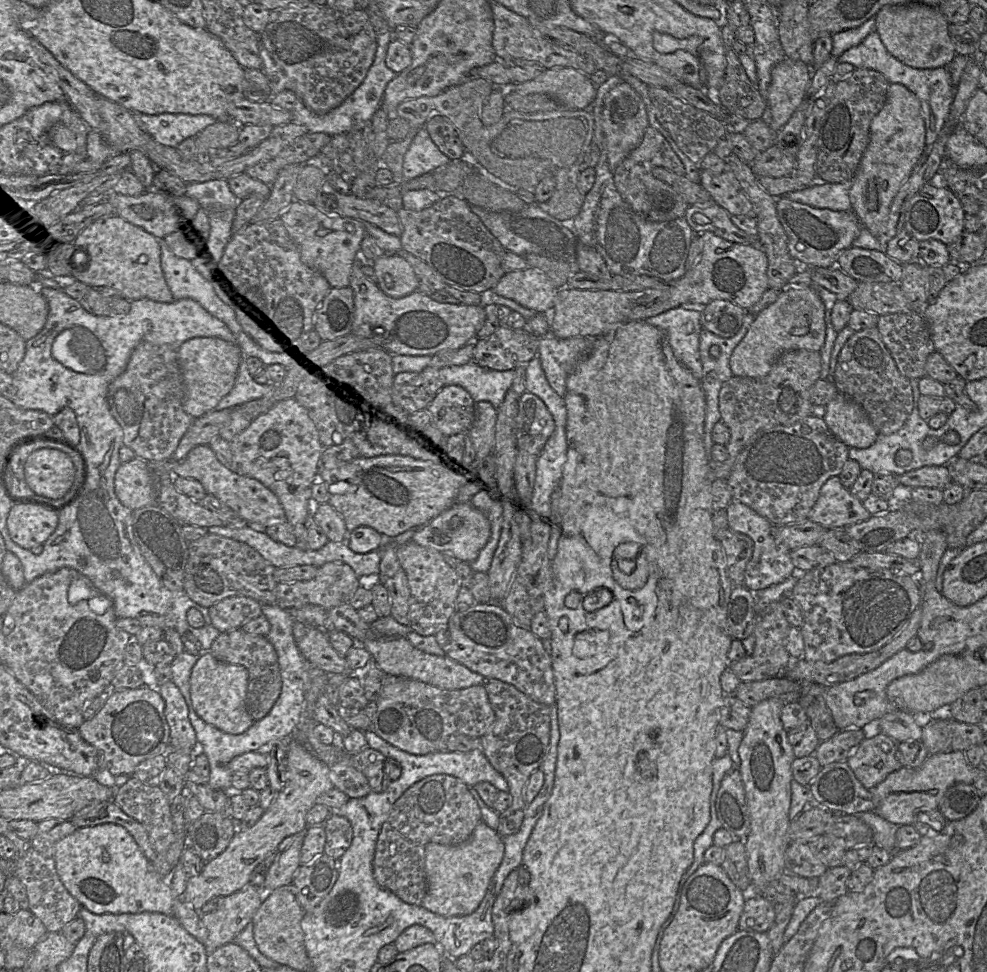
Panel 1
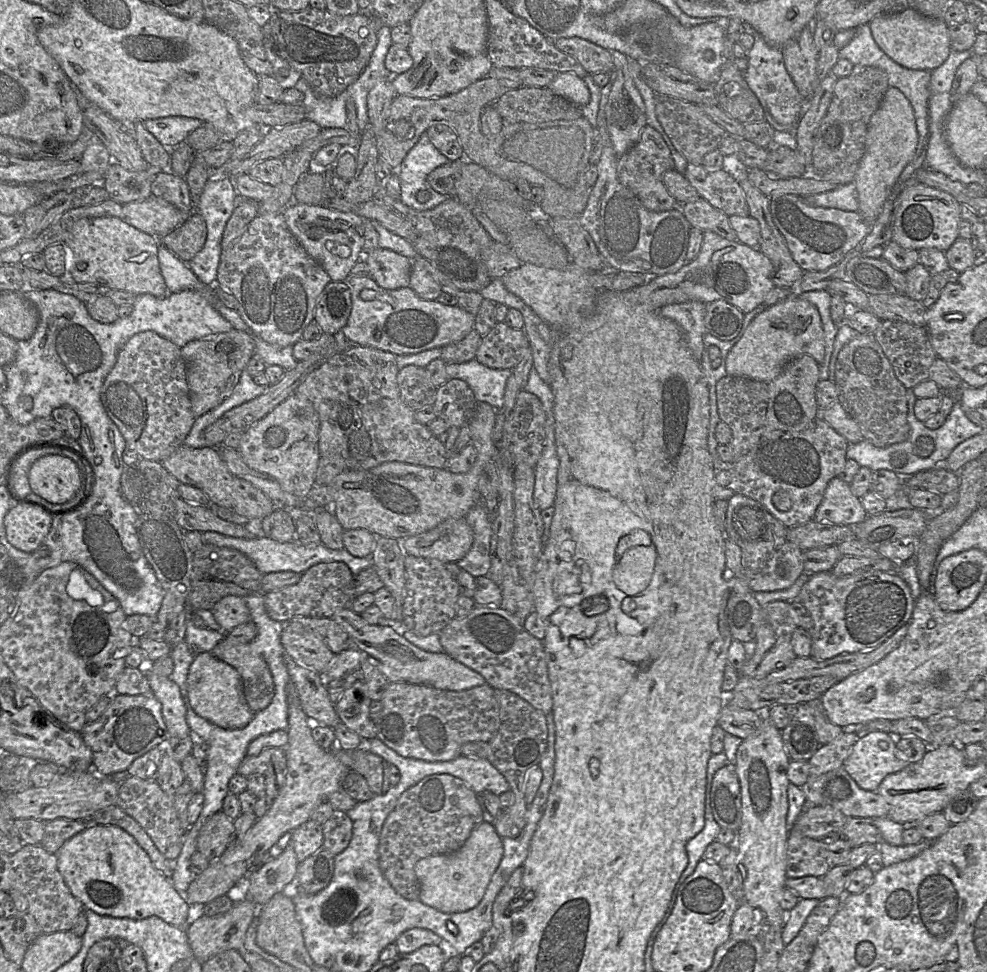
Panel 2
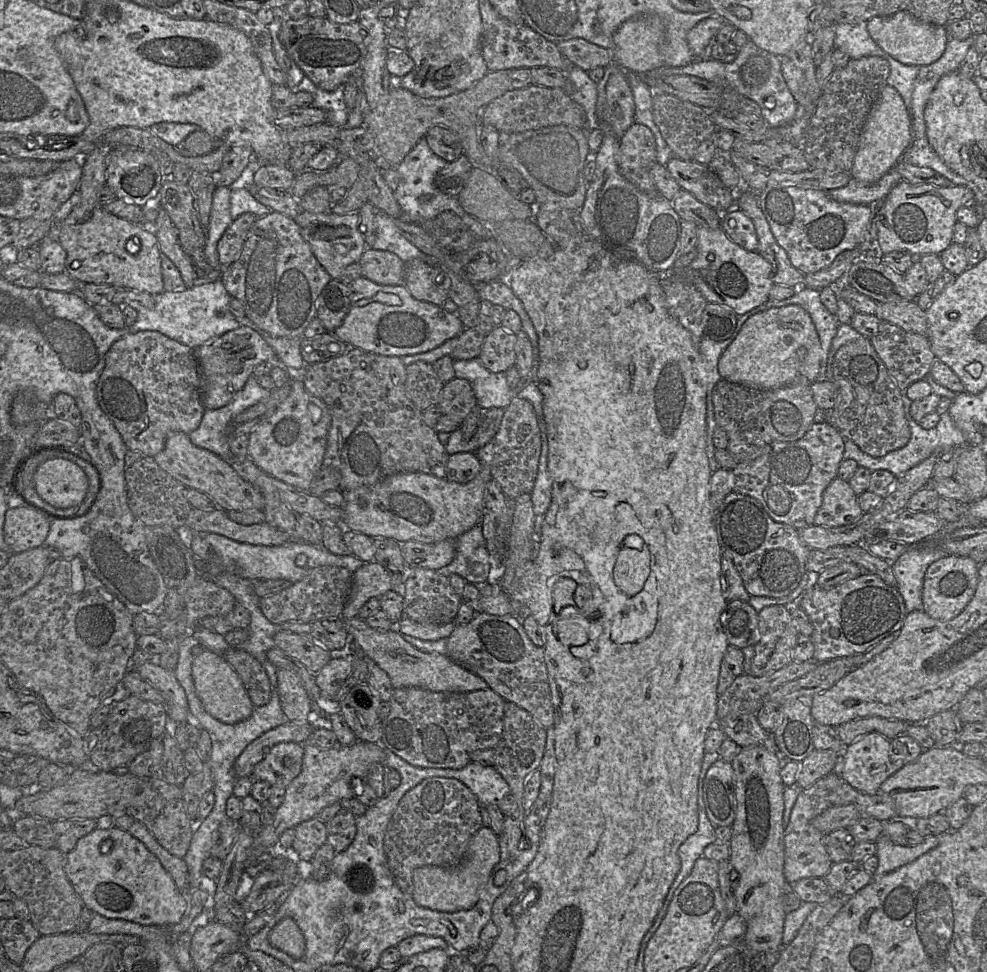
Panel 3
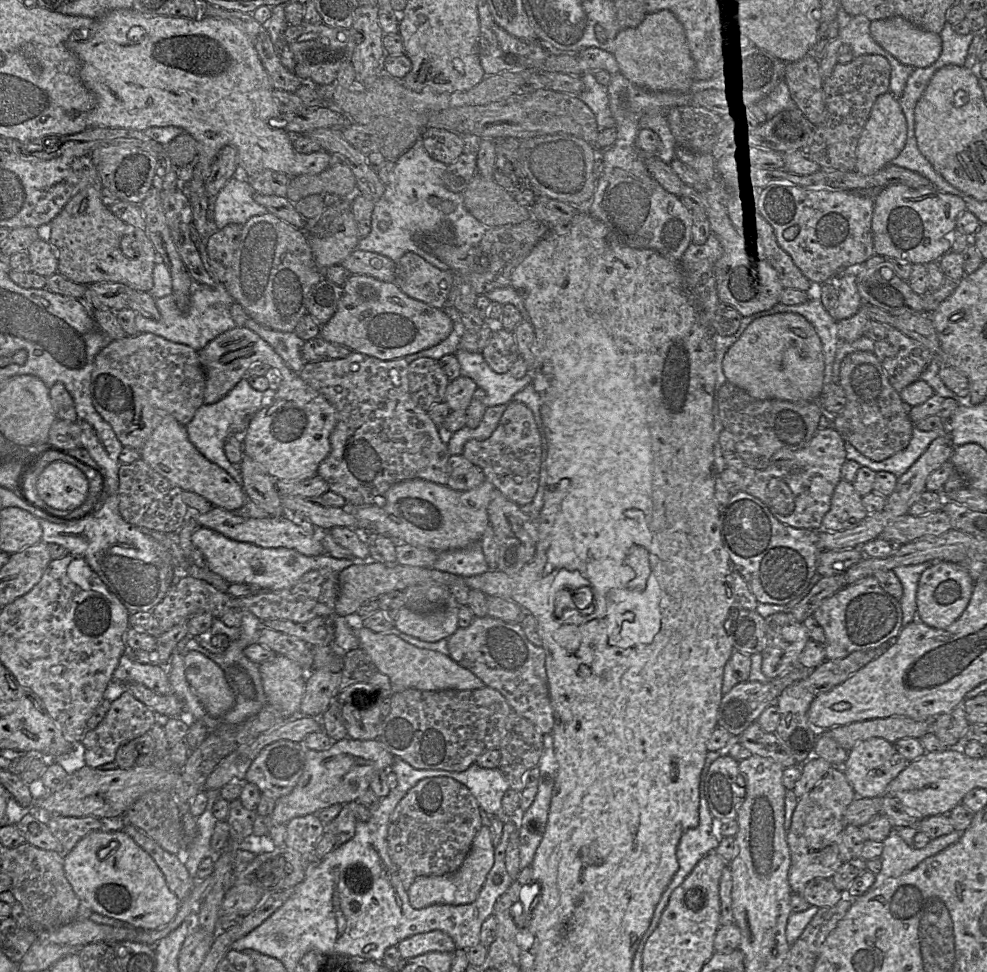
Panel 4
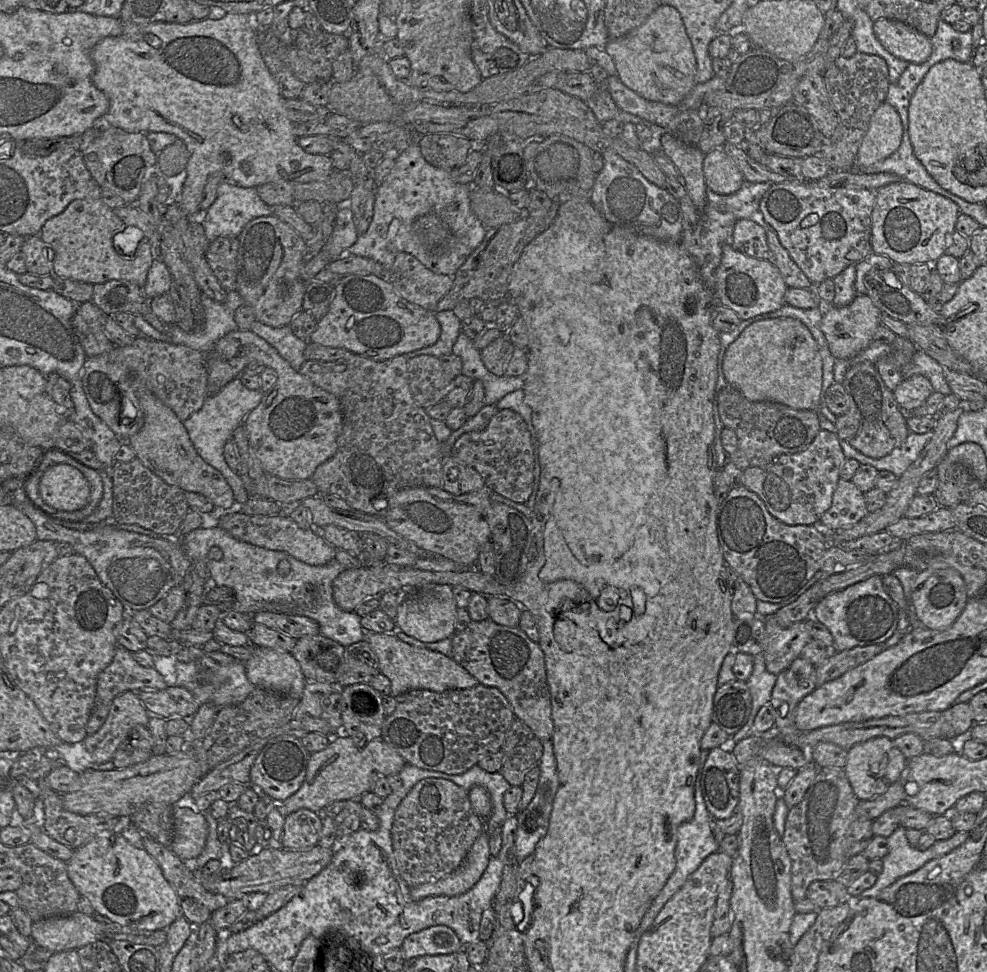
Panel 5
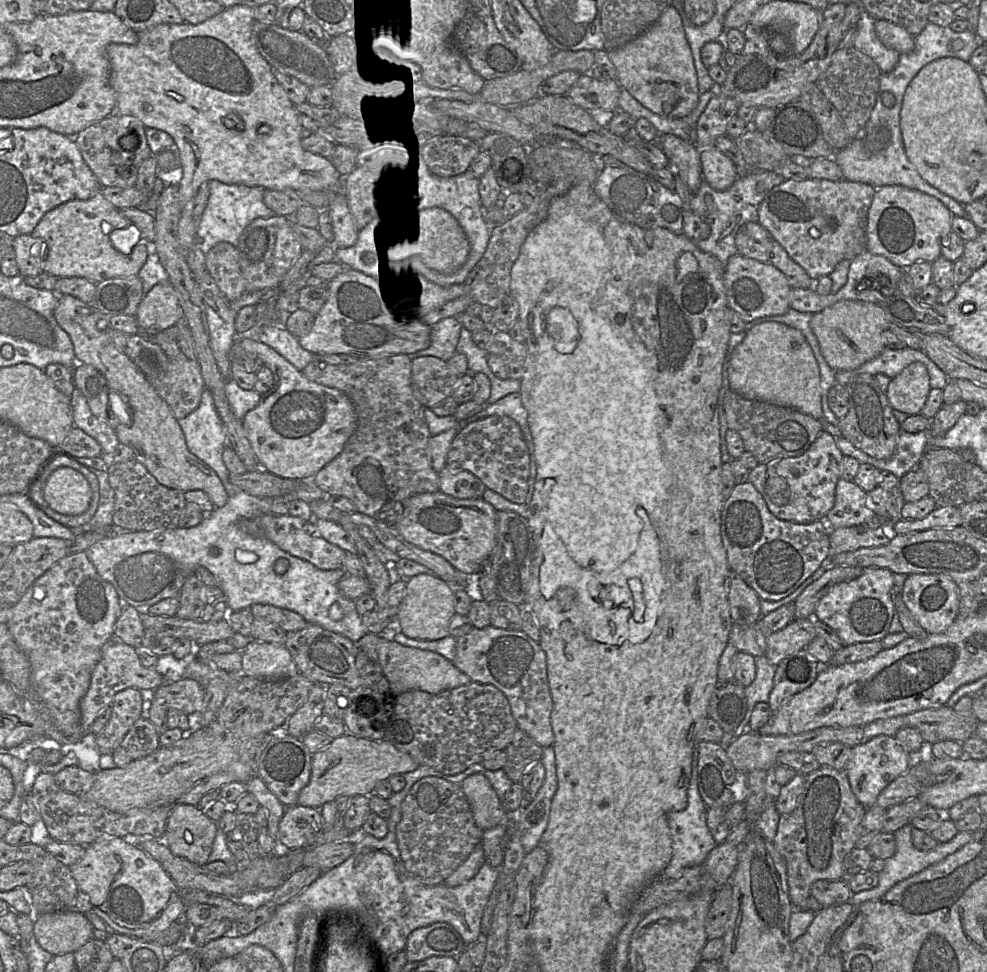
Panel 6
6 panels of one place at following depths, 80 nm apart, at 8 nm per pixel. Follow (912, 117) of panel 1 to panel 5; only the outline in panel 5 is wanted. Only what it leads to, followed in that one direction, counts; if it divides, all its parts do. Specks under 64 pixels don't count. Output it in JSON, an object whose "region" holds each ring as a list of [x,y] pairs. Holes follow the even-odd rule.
{"region":[[[883,102],[873,114],[869,128],[858,150],[856,168],[868,168],[898,150],[903,137],[903,124],[897,110]]]}

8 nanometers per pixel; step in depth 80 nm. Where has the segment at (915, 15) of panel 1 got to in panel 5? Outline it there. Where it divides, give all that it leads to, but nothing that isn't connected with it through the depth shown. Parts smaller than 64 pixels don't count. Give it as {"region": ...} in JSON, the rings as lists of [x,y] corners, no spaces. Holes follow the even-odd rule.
{"region":[[[880,18],[874,21],[873,30],[877,39],[887,51],[909,63],[923,63],[932,53],[930,38],[899,20]]]}

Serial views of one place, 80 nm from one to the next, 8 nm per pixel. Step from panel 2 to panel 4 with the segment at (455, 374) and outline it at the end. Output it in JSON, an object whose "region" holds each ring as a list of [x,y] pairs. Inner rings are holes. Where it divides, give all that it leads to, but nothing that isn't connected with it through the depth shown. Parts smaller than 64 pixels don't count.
{"region":[[[458,348],[455,356],[460,364],[460,375],[471,378],[485,391],[485,407],[507,406],[517,392],[532,384],[531,374],[516,379],[508,372],[505,374],[494,372],[481,353],[472,353]]]}

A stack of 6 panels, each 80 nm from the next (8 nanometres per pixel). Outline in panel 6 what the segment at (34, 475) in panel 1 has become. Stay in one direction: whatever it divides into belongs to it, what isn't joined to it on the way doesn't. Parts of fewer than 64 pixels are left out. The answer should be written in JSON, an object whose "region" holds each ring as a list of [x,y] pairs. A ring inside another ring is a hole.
{"region":[[[60,467],[48,477],[43,497],[55,512],[75,516],[88,509],[92,491],[87,479],[80,472],[70,467]]]}

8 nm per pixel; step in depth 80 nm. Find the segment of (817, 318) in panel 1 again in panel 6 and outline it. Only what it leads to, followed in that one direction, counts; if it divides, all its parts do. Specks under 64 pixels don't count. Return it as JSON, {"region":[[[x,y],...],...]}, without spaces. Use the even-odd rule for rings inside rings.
{"region":[[[769,321],[751,328],[744,340],[731,353],[728,366],[728,381],[730,390],[745,399],[795,409],[817,420],[824,417],[821,403],[819,365],[804,335],[788,325]]]}

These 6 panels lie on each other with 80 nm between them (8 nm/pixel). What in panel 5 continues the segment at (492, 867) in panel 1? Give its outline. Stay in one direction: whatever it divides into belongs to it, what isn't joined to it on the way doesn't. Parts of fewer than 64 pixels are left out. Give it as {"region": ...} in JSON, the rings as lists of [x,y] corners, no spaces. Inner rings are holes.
{"region":[[[483,830],[454,872],[435,882],[411,887],[411,899],[417,902],[430,896],[453,897],[466,893],[480,880],[490,857],[489,833]]]}

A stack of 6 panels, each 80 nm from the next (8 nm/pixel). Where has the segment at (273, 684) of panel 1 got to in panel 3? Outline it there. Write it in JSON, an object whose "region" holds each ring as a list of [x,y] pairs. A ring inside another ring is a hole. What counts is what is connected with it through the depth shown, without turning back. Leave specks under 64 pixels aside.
{"region":[[[229,648],[221,656],[240,677],[252,706],[265,705],[270,699],[270,682],[259,661],[240,648]]]}

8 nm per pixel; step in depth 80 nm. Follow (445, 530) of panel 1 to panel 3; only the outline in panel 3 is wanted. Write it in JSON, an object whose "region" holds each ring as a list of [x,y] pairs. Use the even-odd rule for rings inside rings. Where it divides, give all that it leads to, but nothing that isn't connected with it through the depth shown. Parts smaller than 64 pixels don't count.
{"region":[[[446,539],[426,544],[410,540],[401,545],[401,551],[407,567],[438,570],[454,559],[455,542],[456,539]]]}

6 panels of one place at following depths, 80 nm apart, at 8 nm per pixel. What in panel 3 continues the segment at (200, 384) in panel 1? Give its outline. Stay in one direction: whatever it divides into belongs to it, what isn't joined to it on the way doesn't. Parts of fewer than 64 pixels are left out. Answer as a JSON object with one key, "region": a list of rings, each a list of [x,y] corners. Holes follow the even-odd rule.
{"region":[[[239,326],[192,350],[200,368],[201,402],[205,410],[226,405],[243,388],[253,368],[259,363],[266,362],[271,368],[283,366],[274,350],[261,335],[246,326]]]}

